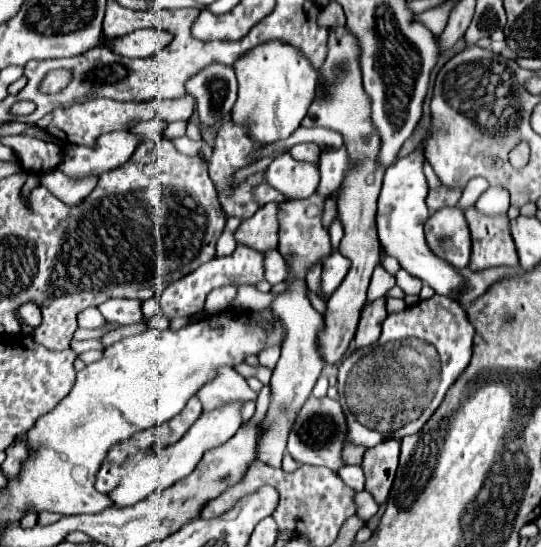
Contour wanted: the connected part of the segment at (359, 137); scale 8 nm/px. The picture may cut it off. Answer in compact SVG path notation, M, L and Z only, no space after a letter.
M335 26L335 28L329 28L327 46L329 46L329 50L327 50L325 62L319 68L323 96L321 98L315 96L301 126L307 128L321 126L321 128L339 132L343 136L343 142L345 142L345 148L347 148L349 160L351 160L351 166L345 170L345 178L339 186L339 198L337 198L341 226L345 228L345 236L341 240L339 252L343 252L351 260L351 270L345 276L345 280L341 282L341 286L331 294L331 298L327 302L327 310L323 314L325 328L317 336L317 348L319 348L323 362L337 364L343 358L343 354L347 352L347 348L355 336L359 316L365 306L365 294L367 294L371 274L381 260L381 256L379 256L381 244L377 238L375 214L377 214L377 198L381 192L385 168L377 162L381 138L379 138L377 128L371 122L371 100L362 84L357 40L349 32L347 26Z

